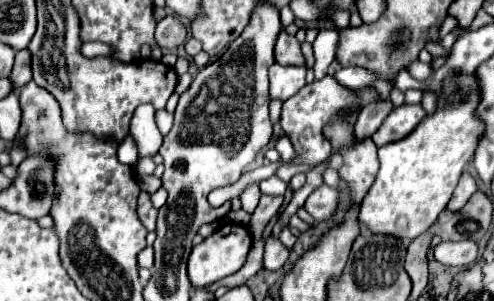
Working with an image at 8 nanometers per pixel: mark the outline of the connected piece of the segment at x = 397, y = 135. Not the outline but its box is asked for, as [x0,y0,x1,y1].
[372,105,426,147]

